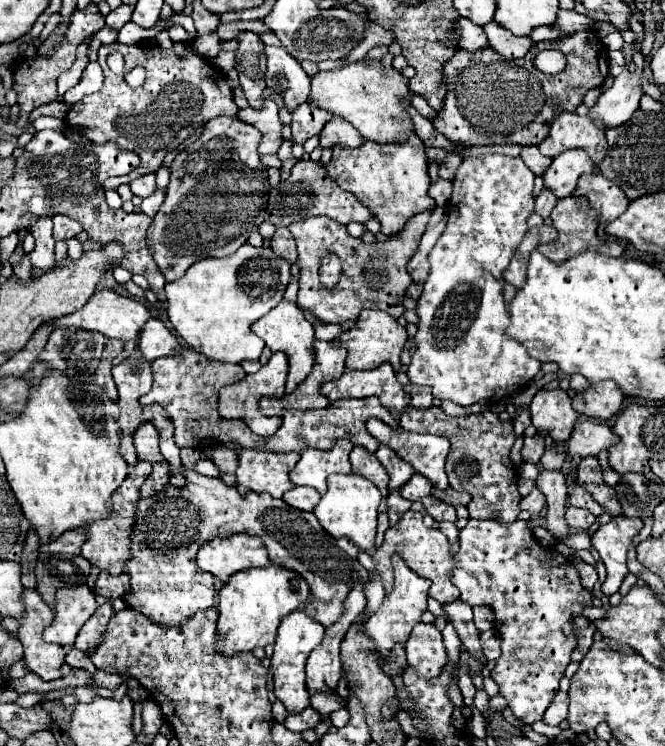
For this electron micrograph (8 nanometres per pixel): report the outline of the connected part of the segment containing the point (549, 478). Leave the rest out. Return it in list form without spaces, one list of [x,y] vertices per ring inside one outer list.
[[[541,469],[535,483],[537,483],[537,489],[547,497],[545,527],[555,537],[571,533],[571,529],[565,523],[565,511],[567,511],[567,499],[569,499],[569,483],[565,473]]]

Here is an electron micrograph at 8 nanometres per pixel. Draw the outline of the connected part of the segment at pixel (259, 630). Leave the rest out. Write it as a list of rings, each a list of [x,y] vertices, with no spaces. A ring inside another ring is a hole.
[[[269,565],[267,569],[245,569],[231,577],[219,593],[219,639],[215,651],[223,657],[233,657],[253,647],[265,647],[275,643],[277,627],[285,615],[299,609],[309,599],[309,587],[297,573],[283,567]]]

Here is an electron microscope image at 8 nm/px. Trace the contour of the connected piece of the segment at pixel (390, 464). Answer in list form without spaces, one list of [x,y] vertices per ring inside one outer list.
[[[381,445],[375,453],[375,457],[379,459],[379,463],[387,469],[389,475],[389,489],[399,491],[415,473],[415,469],[411,465],[407,465],[407,461],[399,459],[397,453],[391,453],[391,449],[387,449],[385,445]]]

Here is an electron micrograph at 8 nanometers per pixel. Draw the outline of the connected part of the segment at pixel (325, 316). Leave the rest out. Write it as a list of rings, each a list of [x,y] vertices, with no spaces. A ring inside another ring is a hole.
[[[425,211],[415,215],[405,225],[405,229],[401,231],[401,255],[397,253],[397,249],[387,249],[385,243],[365,243],[359,237],[351,237],[341,223],[327,217],[305,217],[289,225],[289,231],[295,239],[297,253],[299,253],[299,263],[301,263],[297,305],[301,309],[311,311],[317,319],[325,323],[355,321],[361,309],[379,309],[389,313],[395,319],[401,317],[405,313],[405,307],[403,307],[405,289],[411,285],[411,277],[405,265],[415,255],[429,217],[431,217],[431,211]],[[327,253],[335,253],[341,259],[341,281],[331,289],[323,287],[319,281],[321,257]],[[369,265],[373,265],[373,271],[369,271]]]

